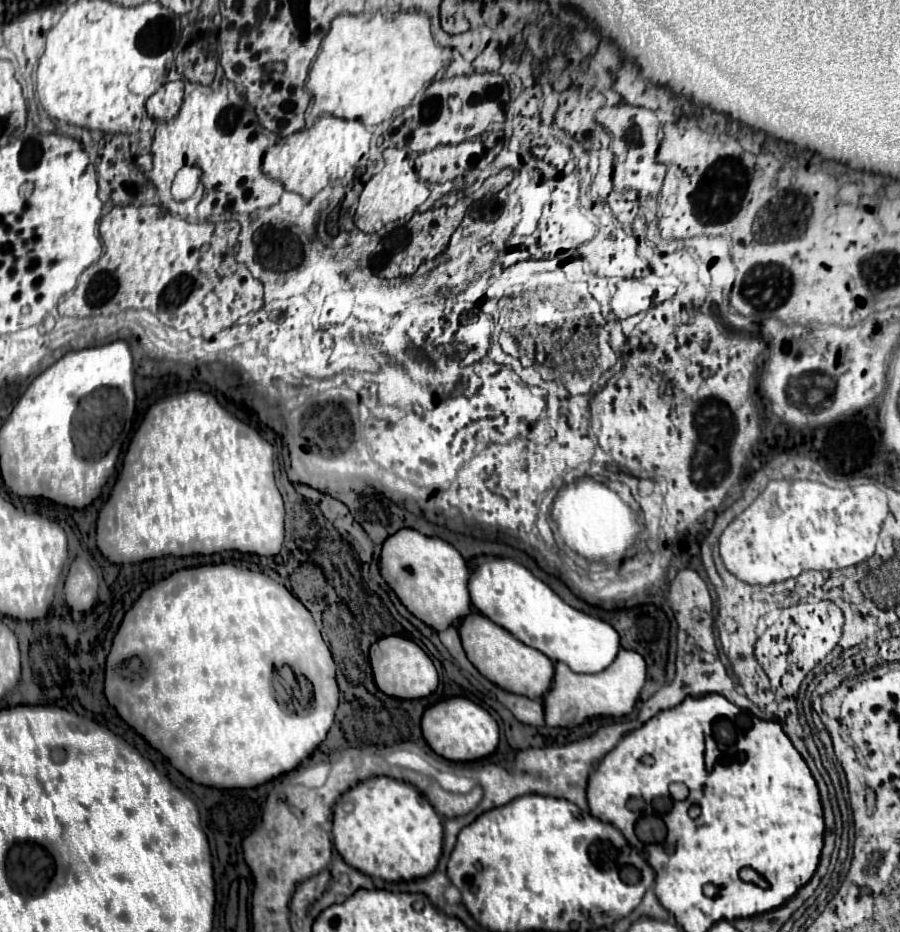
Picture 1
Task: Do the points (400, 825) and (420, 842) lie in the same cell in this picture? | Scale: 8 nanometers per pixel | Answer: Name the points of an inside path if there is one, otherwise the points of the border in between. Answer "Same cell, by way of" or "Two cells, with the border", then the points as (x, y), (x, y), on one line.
Same cell, by way of (411, 840)

